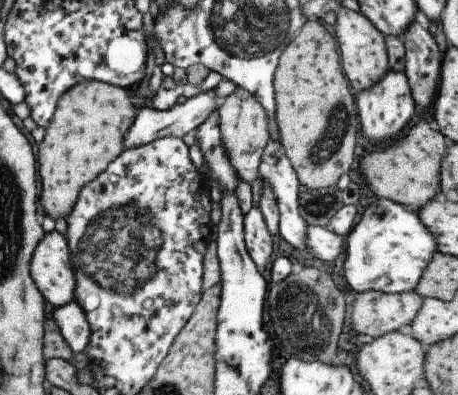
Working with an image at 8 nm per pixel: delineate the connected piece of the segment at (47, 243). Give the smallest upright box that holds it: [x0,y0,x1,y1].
[28,229,74,307]

